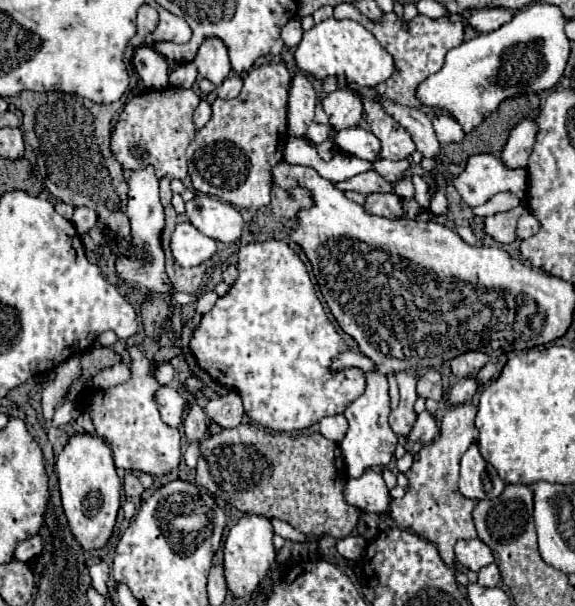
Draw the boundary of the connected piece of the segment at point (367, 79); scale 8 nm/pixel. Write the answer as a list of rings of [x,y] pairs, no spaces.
[[[333,17],[303,33],[303,39],[295,49],[295,63],[303,73],[319,81],[335,77],[339,83],[357,83],[361,87],[375,87],[393,73],[393,57],[379,45],[371,31],[357,21],[339,21]]]

